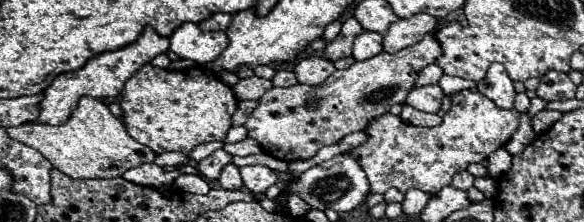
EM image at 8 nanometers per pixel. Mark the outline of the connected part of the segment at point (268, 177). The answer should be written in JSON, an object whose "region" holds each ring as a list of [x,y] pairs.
{"region":[[[260,164],[240,168],[240,176],[244,180],[244,186],[256,196],[264,194],[278,180],[278,174],[274,170],[270,170],[268,166],[260,166]]]}

